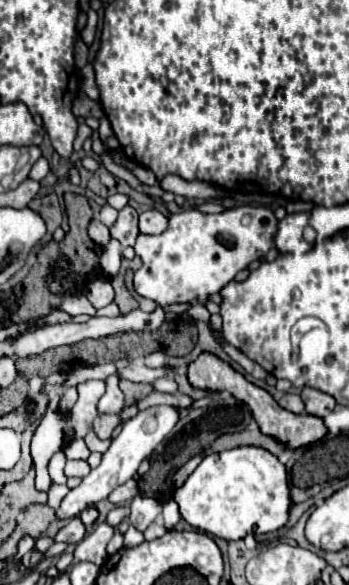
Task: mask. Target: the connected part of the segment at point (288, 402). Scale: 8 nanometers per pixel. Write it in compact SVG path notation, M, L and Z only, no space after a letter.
M287 392L287 394L283 394L283 398L279 400L279 404L281 404L285 410L291 410L291 412L295 412L295 414L303 414L303 412L305 412L305 404L303 404L303 400L301 400L299 394Z

